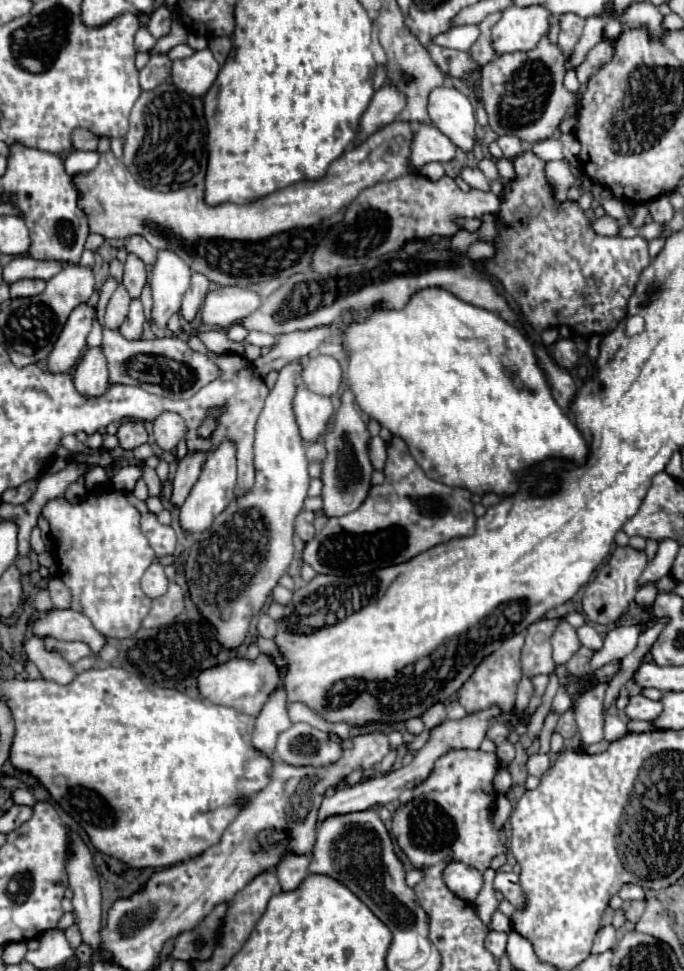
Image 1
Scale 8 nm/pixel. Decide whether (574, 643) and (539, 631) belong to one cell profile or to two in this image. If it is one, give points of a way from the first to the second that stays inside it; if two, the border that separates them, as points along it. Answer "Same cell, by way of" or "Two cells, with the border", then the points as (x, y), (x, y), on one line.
Two cells, with the border (557, 665), (553, 659), (553, 648), (550, 642), (550, 638), (552, 637), (555, 627), (561, 621), (563, 621)

